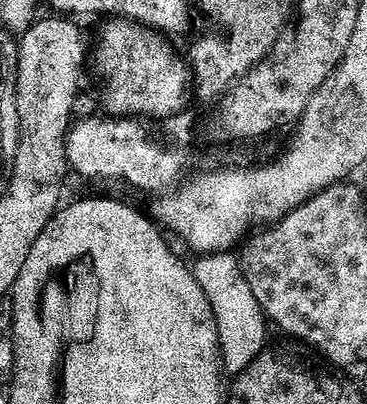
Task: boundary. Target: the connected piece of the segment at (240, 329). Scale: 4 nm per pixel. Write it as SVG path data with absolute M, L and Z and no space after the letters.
M229 249L214 250L211 254L202 254L192 262L194 279L200 284L200 292L204 292L204 300L208 300L212 308L212 316L216 320L216 336L218 351L222 357L222 368L227 375L233 376L244 372L261 350L267 349L266 313L260 308L248 280L244 280L242 265L238 263L237 253Z

